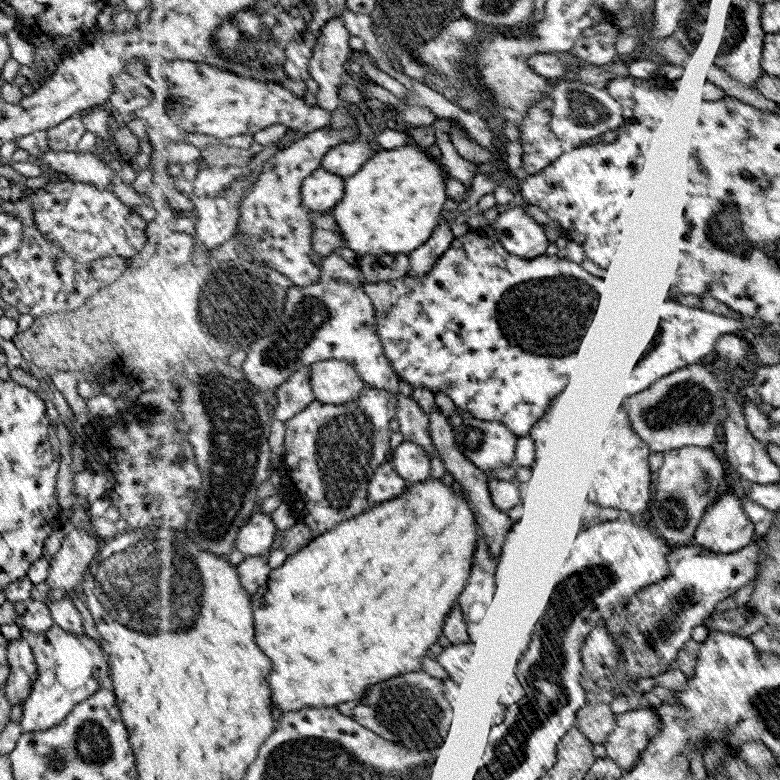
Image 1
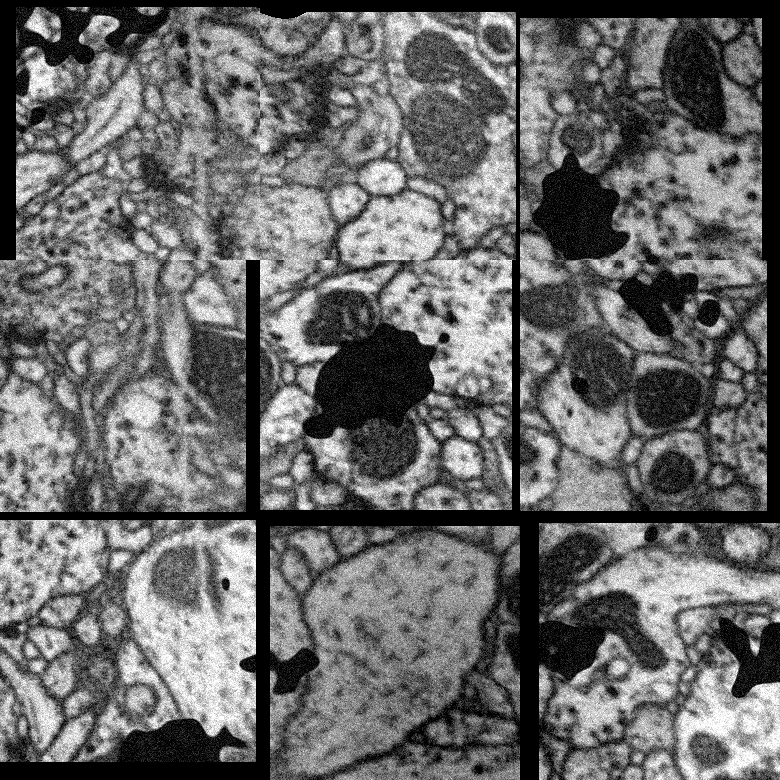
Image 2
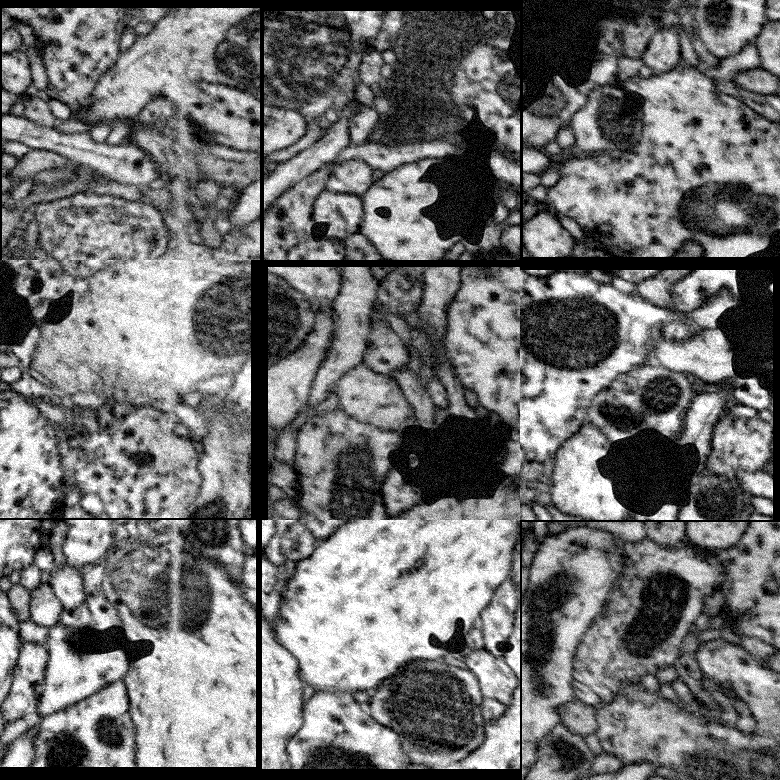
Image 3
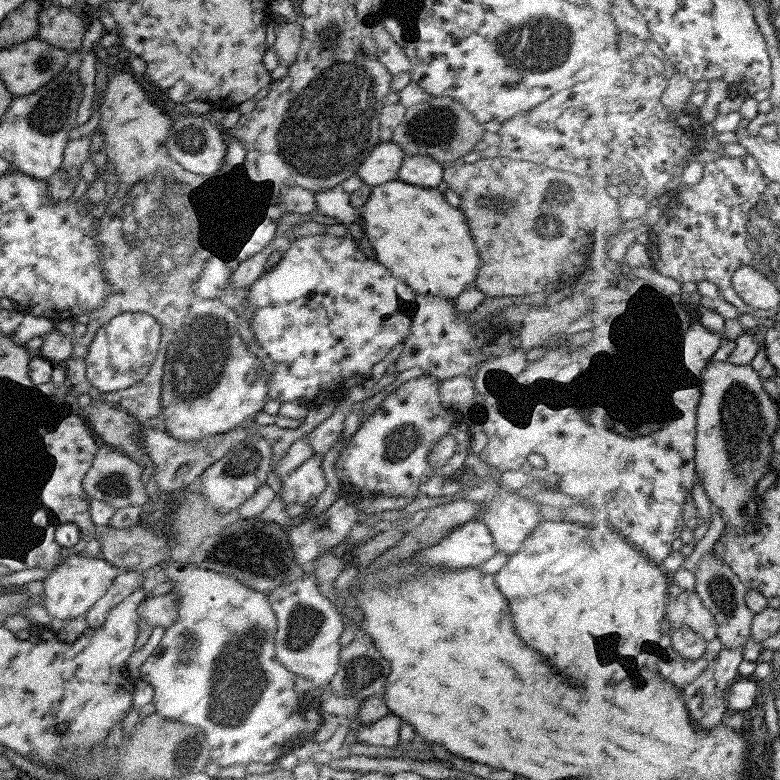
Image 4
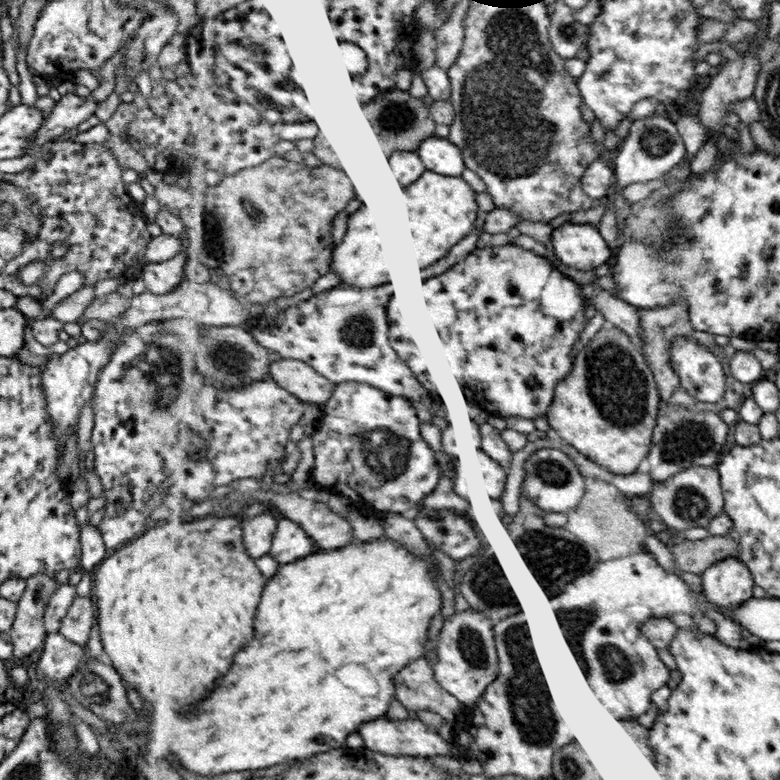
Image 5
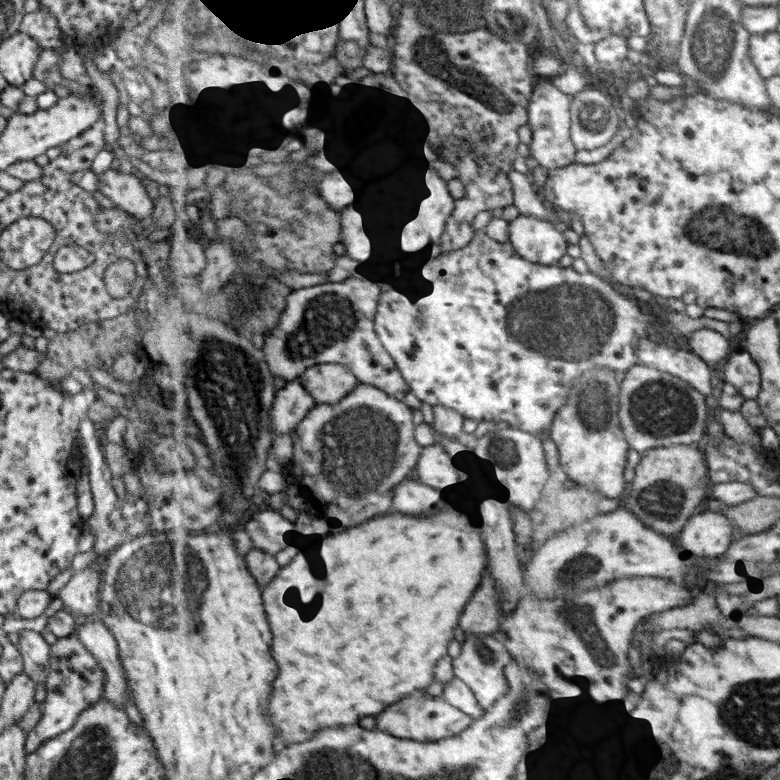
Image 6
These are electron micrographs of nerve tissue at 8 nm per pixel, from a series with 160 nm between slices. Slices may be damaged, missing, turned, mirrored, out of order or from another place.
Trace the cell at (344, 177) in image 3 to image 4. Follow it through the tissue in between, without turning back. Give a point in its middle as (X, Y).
(378, 167)

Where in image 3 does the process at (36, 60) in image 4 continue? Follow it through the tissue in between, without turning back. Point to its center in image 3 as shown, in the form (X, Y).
(778, 47)

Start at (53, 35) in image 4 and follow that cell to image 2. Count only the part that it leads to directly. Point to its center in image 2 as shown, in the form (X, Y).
(726, 28)

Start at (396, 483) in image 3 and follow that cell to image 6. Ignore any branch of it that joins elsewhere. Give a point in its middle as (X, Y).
(415, 498)

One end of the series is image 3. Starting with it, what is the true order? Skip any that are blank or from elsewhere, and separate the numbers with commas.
3, 1, 6, 2, 5, 4

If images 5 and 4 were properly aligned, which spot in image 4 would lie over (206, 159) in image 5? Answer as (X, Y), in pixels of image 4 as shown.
(593, 163)

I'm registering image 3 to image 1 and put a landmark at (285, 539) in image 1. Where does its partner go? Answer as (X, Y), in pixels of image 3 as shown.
(293, 531)

